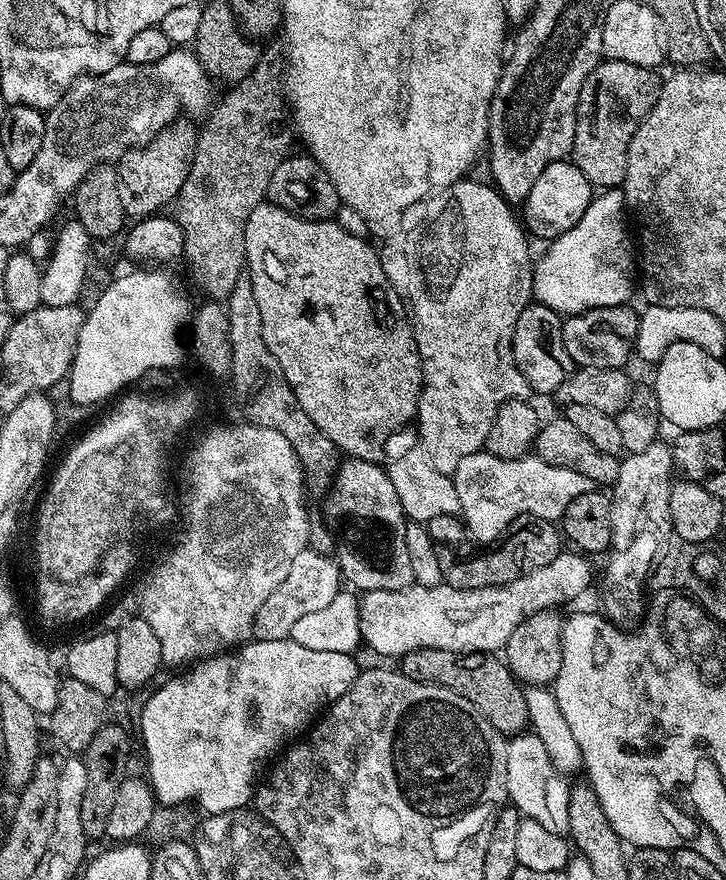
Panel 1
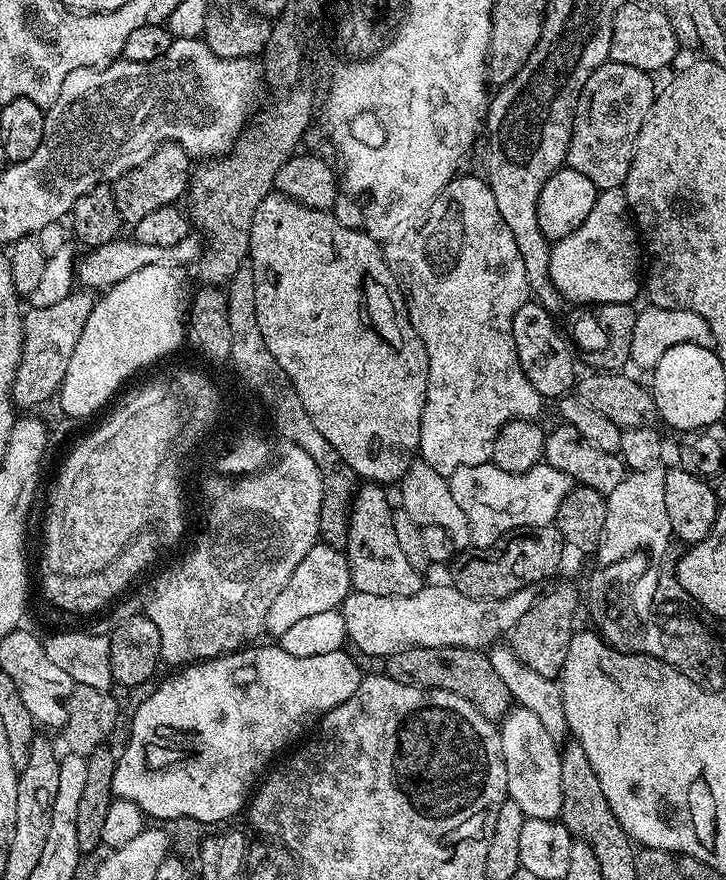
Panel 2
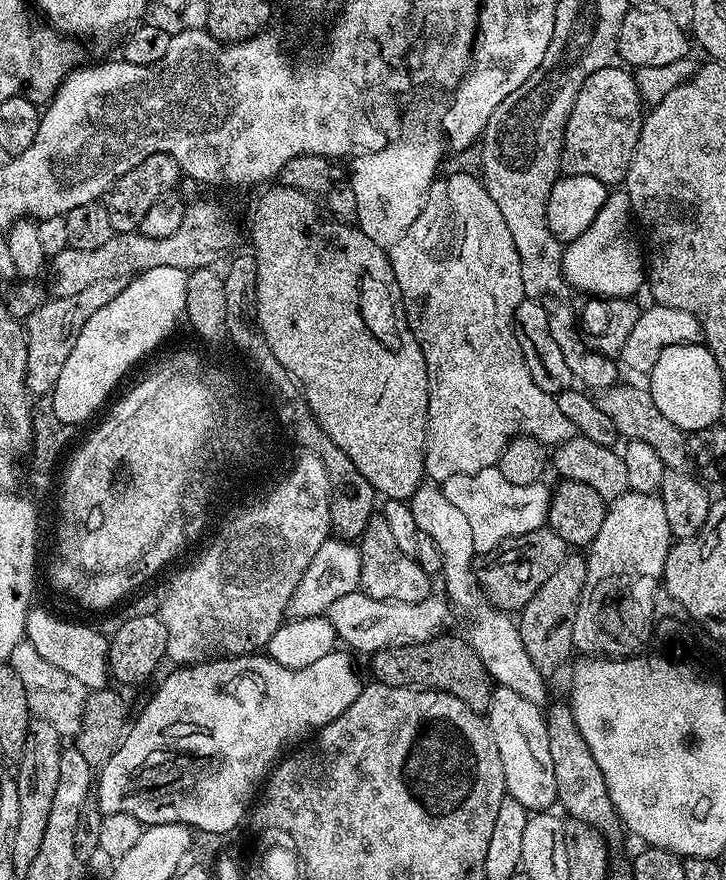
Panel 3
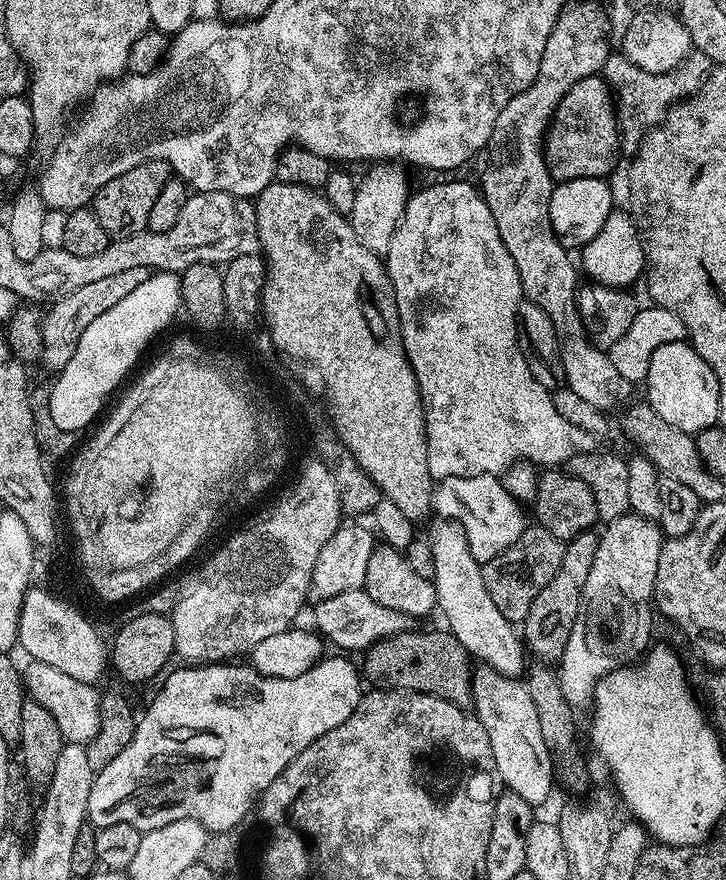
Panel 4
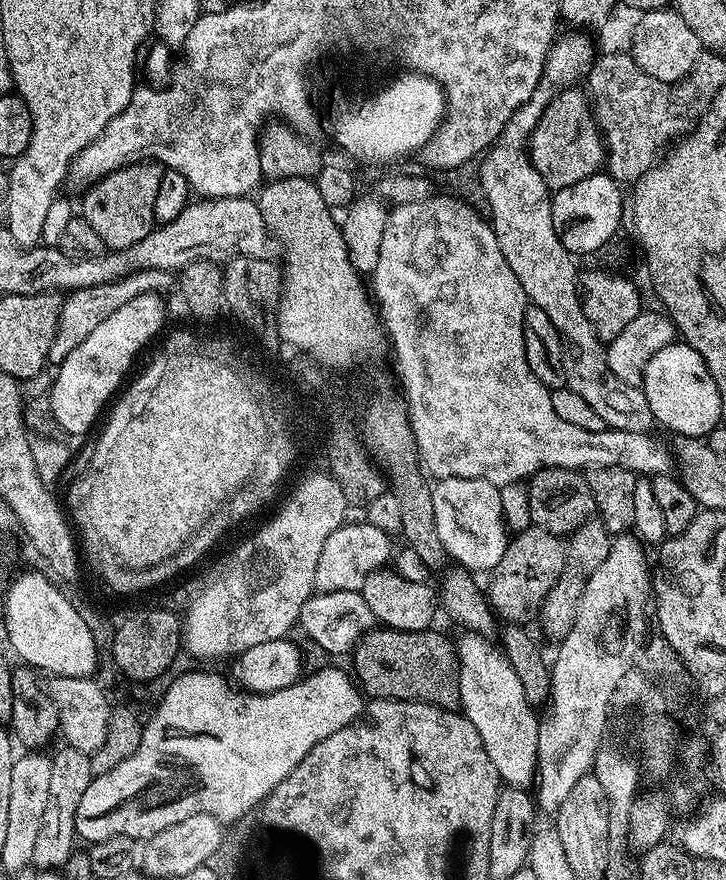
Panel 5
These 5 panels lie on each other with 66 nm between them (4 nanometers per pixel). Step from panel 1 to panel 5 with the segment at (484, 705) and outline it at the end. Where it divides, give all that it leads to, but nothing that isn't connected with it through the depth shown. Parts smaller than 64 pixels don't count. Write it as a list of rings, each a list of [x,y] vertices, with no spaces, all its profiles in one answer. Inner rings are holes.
[[[373,627],[357,642],[350,660],[356,663],[355,679],[369,697],[382,700],[421,700],[439,708],[460,708],[460,658],[456,644],[437,630],[398,632]]]

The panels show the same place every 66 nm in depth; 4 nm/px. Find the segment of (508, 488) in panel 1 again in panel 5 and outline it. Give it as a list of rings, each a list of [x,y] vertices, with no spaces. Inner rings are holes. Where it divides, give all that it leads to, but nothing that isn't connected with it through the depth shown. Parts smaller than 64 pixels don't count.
[[[474,478],[437,479],[432,490],[432,501],[438,538],[442,538],[442,546],[447,550],[449,557],[453,561],[457,560],[460,563],[457,565],[473,574],[491,573],[492,569],[498,566],[498,562],[502,562],[502,554],[506,554],[510,539],[510,529],[506,523],[499,487]]]

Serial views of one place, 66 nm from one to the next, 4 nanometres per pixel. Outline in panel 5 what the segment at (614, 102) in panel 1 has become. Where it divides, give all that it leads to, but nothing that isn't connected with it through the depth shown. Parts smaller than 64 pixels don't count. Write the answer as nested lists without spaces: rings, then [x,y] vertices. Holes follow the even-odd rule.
[[[569,86],[557,92],[528,139],[528,156],[550,190],[574,186],[574,182],[590,178],[606,164],[604,141],[596,126],[592,105],[589,97],[578,89]]]

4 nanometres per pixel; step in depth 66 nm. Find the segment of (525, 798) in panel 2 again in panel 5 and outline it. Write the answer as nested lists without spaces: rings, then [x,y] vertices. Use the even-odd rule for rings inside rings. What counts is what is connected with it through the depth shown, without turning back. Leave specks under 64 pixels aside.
[[[464,634],[456,644],[456,653],[460,658],[460,708],[462,715],[474,722],[474,730],[482,738],[486,746],[486,754],[490,754],[490,762],[494,762],[494,770],[498,770],[501,781],[514,788],[531,789],[538,777],[538,740],[540,720],[536,716],[537,709],[526,698],[526,690],[522,690],[522,681],[514,674],[514,666],[504,656],[503,651],[489,637],[479,634]]]

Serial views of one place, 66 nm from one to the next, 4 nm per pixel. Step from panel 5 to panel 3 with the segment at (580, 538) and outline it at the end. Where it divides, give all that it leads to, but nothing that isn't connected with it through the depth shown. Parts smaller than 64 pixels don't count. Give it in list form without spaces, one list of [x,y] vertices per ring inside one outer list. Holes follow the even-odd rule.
[[[583,555],[565,556],[562,566],[558,566],[558,570],[554,570],[554,574],[550,574],[550,578],[542,582],[534,598],[530,598],[530,602],[526,602],[526,606],[519,609],[518,627],[522,634],[522,646],[526,646],[526,654],[530,654],[530,662],[534,662],[534,666],[538,666],[540,672],[551,674],[573,659],[574,618],[580,605],[587,569],[588,561]]]

